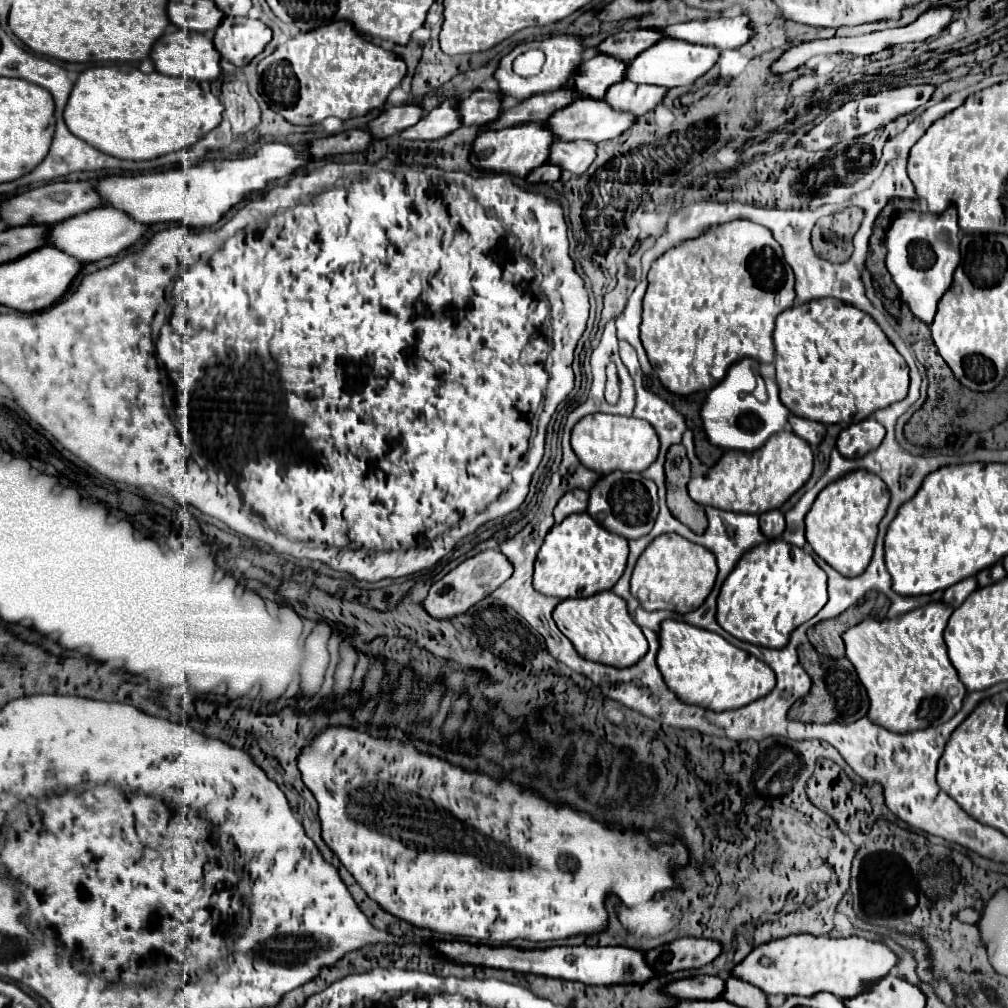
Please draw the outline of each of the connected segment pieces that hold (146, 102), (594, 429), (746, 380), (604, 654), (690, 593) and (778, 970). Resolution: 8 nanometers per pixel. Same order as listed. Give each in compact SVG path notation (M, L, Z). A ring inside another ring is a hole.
M112 64L92 66L78 76L64 110L64 120L74 136L104 154L122 160L152 160L176 150L184 150L204 138L222 122L222 112L224 106L211 93L210 82L196 84L190 78L174 78L158 72L144 74L130 64Z
M598 412L598 414L584 416L572 428L574 454L584 466L598 472L600 476L610 474L614 470L630 470L630 472L646 470L658 456L658 446L660 444L658 444L656 430L646 420L638 420L632 416L628 418L628 416L614 416L614 414Z
M744 358L742 362L730 366L726 378L718 386L714 386L714 390L708 392L700 410L700 418L710 444L720 446L724 450L752 452L762 448L772 434L784 430L790 410L780 402L776 382L772 378L766 378L766 390L768 390L766 402L758 402L750 394L754 390L754 384L756 376L752 372L752 360Z
M598 592L588 598L568 598L554 608L554 622L558 630L574 644L576 652L592 662L626 668L636 664L646 652L648 642L640 626L626 610L626 602L614 592Z
M664 534L658 536L638 558L630 580L630 590L644 610L670 610L686 614L704 604L704 600L712 592L716 574L716 558L714 554L710 554L710 550L678 534Z
M796 934L754 948L732 974L758 986L768 996L814 996L818 992L830 992L844 1000L870 990L870 986L888 976L896 964L898 954L892 952L882 940L866 940L862 936L830 938ZM764 958L770 958L772 964L764 964Z

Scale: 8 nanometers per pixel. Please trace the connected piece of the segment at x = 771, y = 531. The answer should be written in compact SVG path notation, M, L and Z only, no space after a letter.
M778 510L760 514L760 528L766 538L770 538L770 540L780 538L780 534L784 532L784 516Z

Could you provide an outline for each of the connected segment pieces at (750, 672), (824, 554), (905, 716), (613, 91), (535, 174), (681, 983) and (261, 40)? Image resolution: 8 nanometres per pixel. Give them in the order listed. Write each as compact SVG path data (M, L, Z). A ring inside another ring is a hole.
M678 620L662 622L660 650L656 662L664 676L664 682L682 702L716 712L742 708L770 694L776 686L776 676L770 666L766 666L752 654L732 646L720 634Z
M854 470L828 484L814 500L806 516L806 540L812 550L842 576L860 576L870 564L878 524L890 504L890 490L882 478L868 470Z
M934 602L892 620L868 618L844 632L842 638L846 644L846 656L854 664L858 678L868 692L870 698L868 718L874 724L884 726L890 732L910 732L920 728L924 730L948 722L962 708L962 700L966 698L966 688L958 680L958 674L950 664L944 644L944 628L952 612L954 608L950 608L948 604Z
M624 80L624 82L610 86L604 100L610 102L614 110L628 110L636 116L642 116L654 110L666 98L666 92L668 92L666 86L634 84L630 80Z
M546 162L546 164L538 166L536 170L532 170L526 180L528 182L556 182L560 178L560 174L562 174L562 170L558 166Z
M694 976L668 984L666 992L684 1000L710 1000L710 996L724 994L724 980L718 976Z
M238 16L222 20L214 36L214 46L228 62L236 66L246 66L254 56L264 50L270 38L272 30L264 22ZM252 24L258 24L258 30L252 30Z

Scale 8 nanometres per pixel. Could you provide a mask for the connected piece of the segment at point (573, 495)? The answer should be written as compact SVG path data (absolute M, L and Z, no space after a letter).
M570 490L566 492L560 502L554 508L554 518L560 524L566 516L570 514L578 514L578 512L586 512L588 506L588 492L586 490Z

